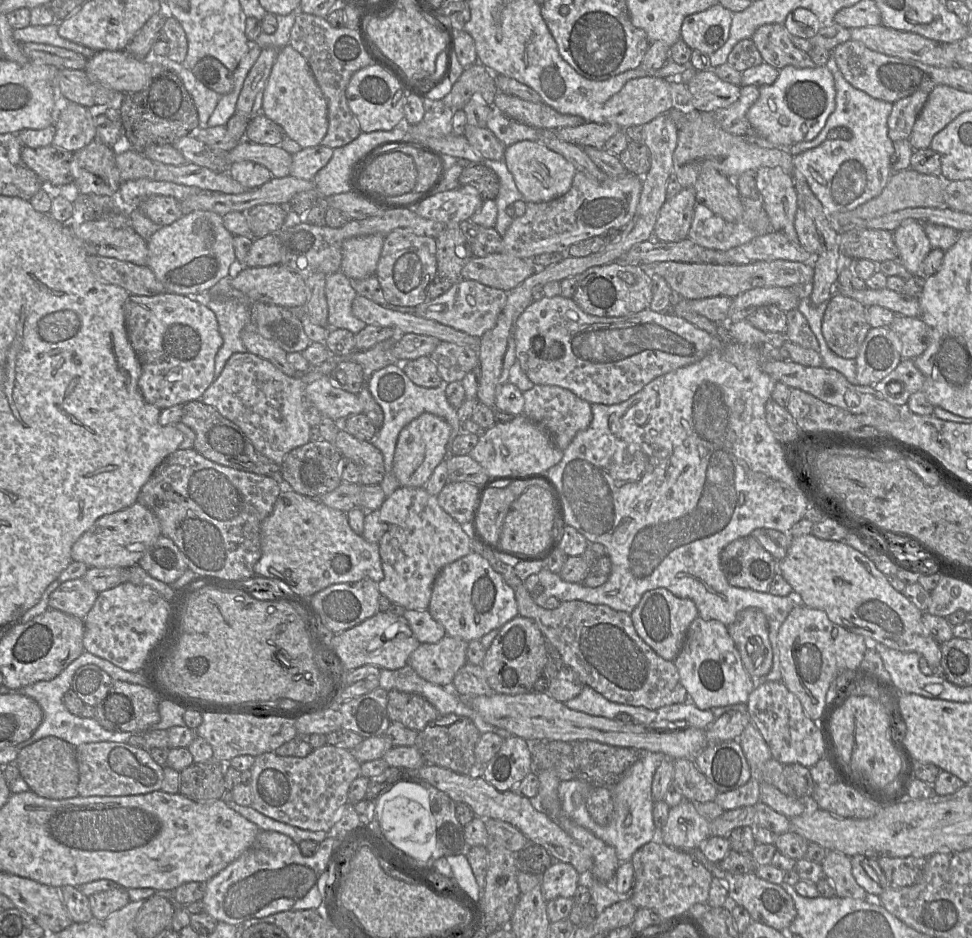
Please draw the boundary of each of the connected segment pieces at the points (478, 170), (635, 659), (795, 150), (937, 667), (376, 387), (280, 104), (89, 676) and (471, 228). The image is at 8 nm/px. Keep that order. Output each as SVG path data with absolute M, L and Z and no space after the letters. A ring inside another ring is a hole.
M484 164L465 165L459 183L460 187L475 189L483 200L495 200L500 187L498 175Z
M473 539L472 552L485 558L513 589L518 615L535 622L547 643L559 652L564 666L572 668L584 685L593 688L609 701L651 710L690 701L674 662L660 657L639 637L630 614L607 605L579 600L561 602L555 609L542 608L534 602L513 567L500 561L497 555L479 546Z
M832 54L826 67L834 78L835 110L813 140L796 143L788 151L794 156L794 170L802 173L824 211L832 215L851 211L865 204L878 197L886 187L892 175L891 156L894 153L887 125L893 103L875 99L849 84L841 74ZM838 127L849 129L851 139L827 139L828 132Z
M813 534L792 537L786 556L777 562L780 573L792 586L804 606L825 611L828 618L846 630L864 636L869 642L879 642L901 652L916 652L924 657L935 676L944 677L941 665L940 644L929 634L922 623L923 612L888 582L887 576L858 550L842 541L825 540Z
M395 363L384 367L373 373L368 381L369 391L374 400L381 407L384 414L382 427L377 430L376 435L371 441L383 455L385 475L379 484L386 497L390 496L398 487L400 487L393 473L393 460L396 444L400 431L412 420L423 413L431 413L444 419L451 427L452 433L447 444L446 460L452 457L452 443L454 439L462 432L461 424L458 418L457 410L450 405L446 397L446 385L436 388L424 388L415 385L402 370L401 363Z
M288 44L283 47L271 69L263 94L261 113L280 125L287 137L302 148L320 145L328 130L326 99L306 59Z
M94 664L81 666L75 672L71 689L86 705L96 706L107 695L114 680Z
M470 220L462 221L458 227L465 236L473 257L484 257L502 251L502 236L494 227L486 228Z

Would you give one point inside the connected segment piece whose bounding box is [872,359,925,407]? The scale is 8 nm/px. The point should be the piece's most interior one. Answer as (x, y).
(896, 387)

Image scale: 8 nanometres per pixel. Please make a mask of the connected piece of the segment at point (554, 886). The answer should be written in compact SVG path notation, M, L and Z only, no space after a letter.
M553 861L541 875L541 893L546 901L557 897L573 898L580 874L569 863Z

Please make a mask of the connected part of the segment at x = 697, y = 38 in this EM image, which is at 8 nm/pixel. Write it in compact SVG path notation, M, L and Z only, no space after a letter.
M719 3L691 14L682 22L681 39L690 49L711 55L728 40L732 14Z

